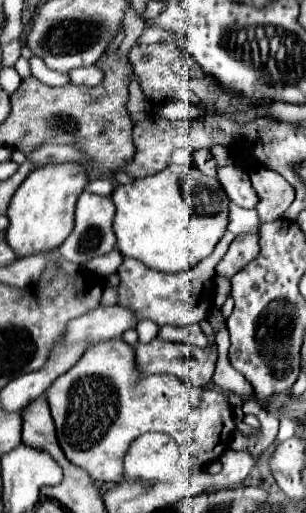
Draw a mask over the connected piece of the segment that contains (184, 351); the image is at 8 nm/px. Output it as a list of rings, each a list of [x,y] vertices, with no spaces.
[[[158,337],[152,339],[150,343],[138,343],[134,347],[134,351],[136,351],[136,369],[140,371],[140,375],[152,375],[152,373],[162,371],[162,373],[176,375],[190,387],[204,387],[210,383],[210,379],[214,375],[214,367],[216,367],[216,357],[218,357],[218,349],[214,345],[200,349],[200,347],[178,343],[178,341],[176,343],[162,341]]]

